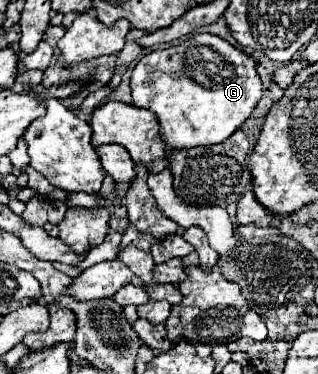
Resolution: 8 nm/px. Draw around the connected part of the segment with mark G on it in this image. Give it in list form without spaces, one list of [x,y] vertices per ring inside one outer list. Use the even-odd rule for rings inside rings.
[[[199,33],[181,45],[167,47],[163,51],[151,51],[141,57],[131,75],[131,97],[133,105],[149,109],[157,115],[161,139],[169,149],[191,149],[199,145],[223,143],[229,135],[233,135],[261,99],[261,79],[255,71],[255,61],[249,55],[217,35]]]

